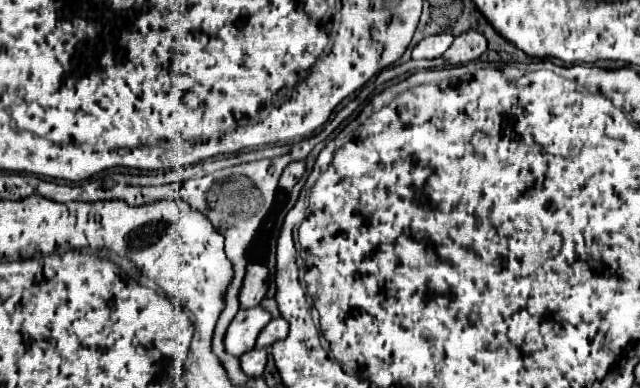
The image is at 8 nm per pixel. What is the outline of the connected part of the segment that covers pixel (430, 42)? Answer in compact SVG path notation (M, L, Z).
M436 34L436 36L428 36L424 40L420 40L414 50L412 50L412 60L432 60L442 56L450 44L452 44L454 36L452 34Z

